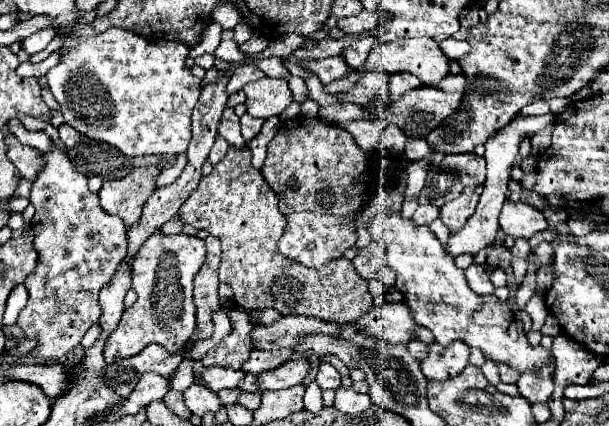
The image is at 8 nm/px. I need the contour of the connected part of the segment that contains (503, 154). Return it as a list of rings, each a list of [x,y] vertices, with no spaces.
[[[543,115],[543,117],[515,117],[509,125],[505,125],[501,131],[497,131],[493,137],[489,137],[489,141],[485,143],[485,161],[487,161],[487,179],[483,183],[483,193],[481,193],[481,199],[479,199],[479,205],[477,205],[477,211],[469,217],[469,221],[465,223],[465,227],[457,233],[451,233],[449,235],[449,241],[447,241],[447,253],[451,257],[457,257],[457,255],[463,255],[463,253],[471,253],[471,255],[477,255],[481,249],[489,247],[495,239],[497,239],[497,231],[499,231],[499,213],[501,213],[501,207],[505,203],[505,197],[507,197],[507,183],[509,183],[509,173],[511,173],[511,167],[519,155],[519,143],[525,135],[535,135],[539,133],[541,129],[545,129],[547,125],[553,123],[553,115]]]

